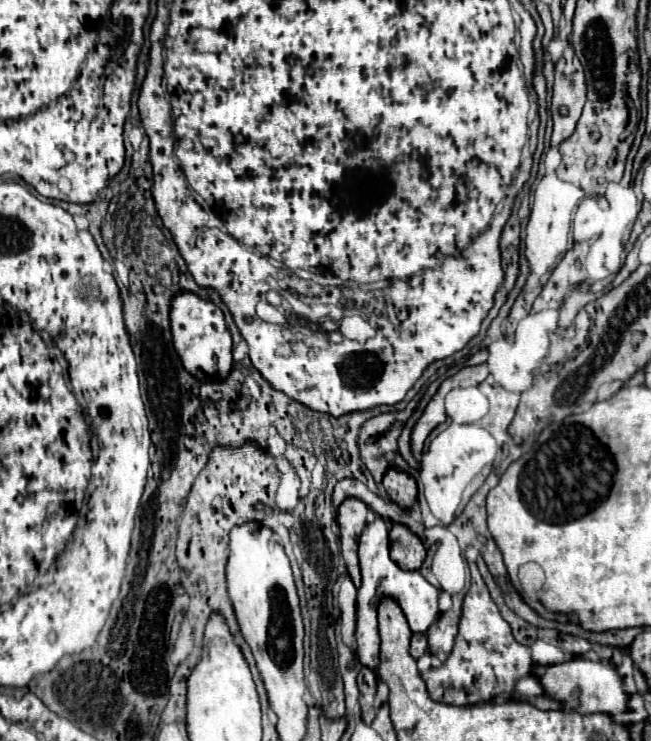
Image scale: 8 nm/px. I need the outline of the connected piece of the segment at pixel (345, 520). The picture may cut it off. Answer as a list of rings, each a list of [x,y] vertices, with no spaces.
[[[355,497],[345,499],[337,509],[341,553],[343,553],[345,565],[349,569],[349,575],[357,587],[361,583],[359,559],[357,559],[357,541],[359,541],[359,535],[361,535],[365,523],[367,523],[365,517],[367,517],[367,505]]]

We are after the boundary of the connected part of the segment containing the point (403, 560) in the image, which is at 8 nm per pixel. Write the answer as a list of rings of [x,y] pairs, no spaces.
[[[395,523],[389,531],[389,541],[391,541],[391,559],[401,569],[419,569],[421,567],[427,551],[425,551],[423,541],[409,527]]]

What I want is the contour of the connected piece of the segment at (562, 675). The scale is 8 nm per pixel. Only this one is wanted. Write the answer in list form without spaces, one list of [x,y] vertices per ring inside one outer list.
[[[577,657],[577,659],[571,659],[569,663],[559,663],[557,667],[547,667],[545,675],[541,675],[539,681],[553,699],[563,701],[569,709],[573,709],[577,713],[619,715],[619,713],[629,711],[629,693],[625,691],[623,677],[619,675],[617,667],[609,661]]]

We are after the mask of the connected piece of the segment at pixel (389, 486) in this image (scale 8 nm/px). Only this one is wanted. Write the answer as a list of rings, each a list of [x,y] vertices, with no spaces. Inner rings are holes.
[[[389,467],[383,477],[383,487],[389,493],[389,497],[401,507],[409,509],[417,499],[417,483],[413,477],[409,477],[405,471],[399,471],[395,467]]]

